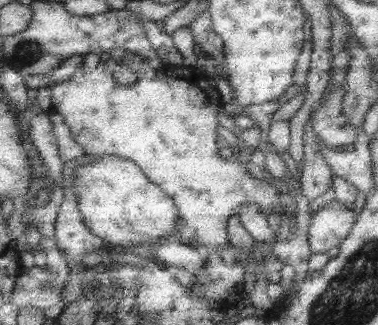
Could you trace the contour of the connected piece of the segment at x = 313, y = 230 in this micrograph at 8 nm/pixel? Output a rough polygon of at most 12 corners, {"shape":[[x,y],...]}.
{"shape":[[333,199],[316,209],[308,227],[312,253],[337,247],[356,215]]}

